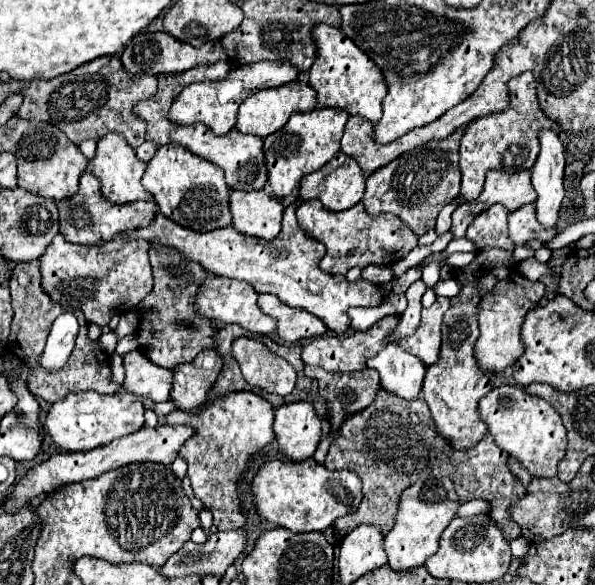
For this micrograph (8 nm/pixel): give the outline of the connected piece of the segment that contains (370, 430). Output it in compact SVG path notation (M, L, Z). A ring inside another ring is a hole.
M379 389L377 401L373 401L365 411L353 415L353 419L341 427L333 447L327 453L325 467L331 471L353 471L363 481L363 501L359 509L353 515L345 515L333 523L337 543L361 523L381 527L381 533L389 533L399 495L415 481L447 475L453 481L461 503L469 499L481 499L489 503L487 515L491 523L503 531L507 541L513 541L521 535L517 523L509 519L507 507L511 501L517 501L521 495L525 495L525 487L511 473L509 455L493 443L491 435L485 435L473 449L455 451L443 437L437 435L429 407L423 399L405 401Z

